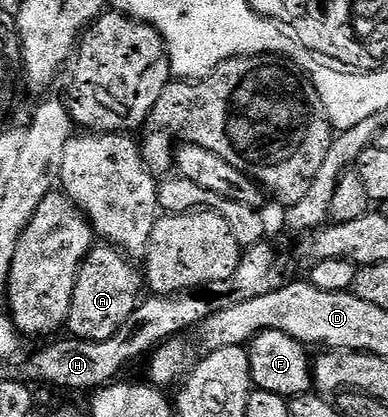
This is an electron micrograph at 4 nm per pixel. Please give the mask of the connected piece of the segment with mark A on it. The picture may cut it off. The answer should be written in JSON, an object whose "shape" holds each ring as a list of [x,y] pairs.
{"shape":[[[110,244],[96,245],[88,252],[87,259],[84,260],[83,265],[79,268],[77,284],[73,290],[73,304],[69,308],[69,316],[67,317],[66,329],[74,337],[103,342],[109,340],[129,320],[130,314],[141,303],[141,295],[139,296],[139,293],[145,290],[144,275],[141,273],[140,267],[138,270],[134,265],[138,266],[122,250],[117,250]]]}

